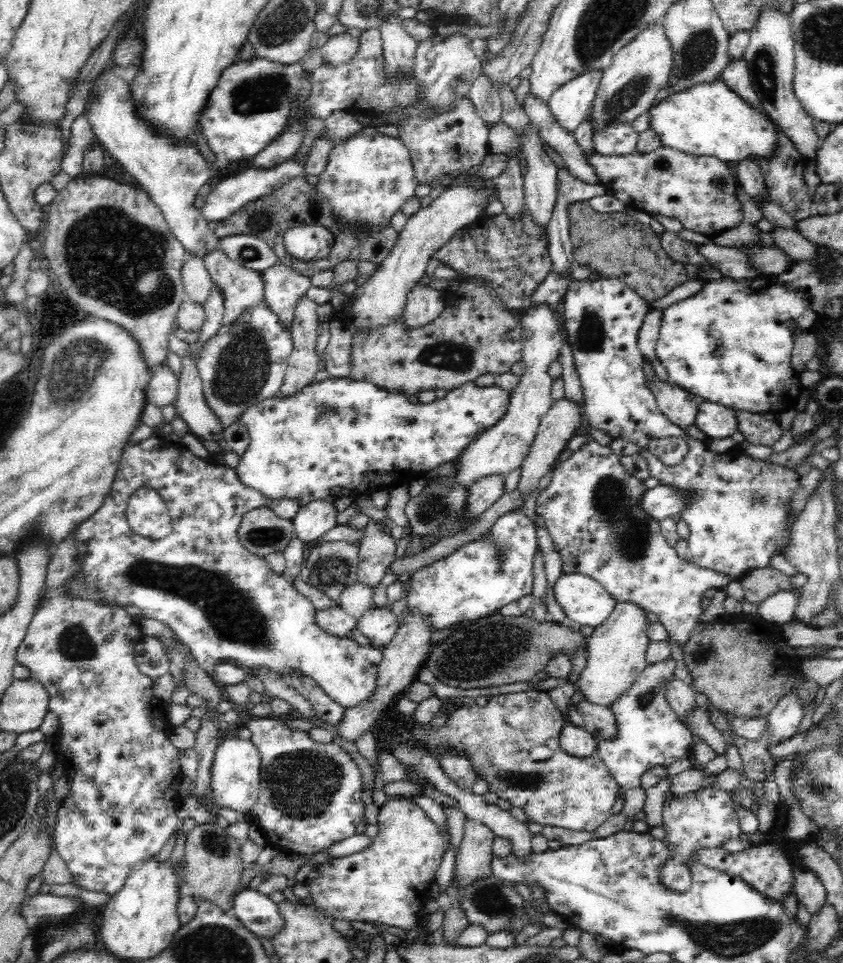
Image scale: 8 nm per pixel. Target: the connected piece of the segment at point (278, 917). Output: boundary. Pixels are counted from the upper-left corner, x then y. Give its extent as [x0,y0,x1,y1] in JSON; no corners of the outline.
[230,889,284,939]

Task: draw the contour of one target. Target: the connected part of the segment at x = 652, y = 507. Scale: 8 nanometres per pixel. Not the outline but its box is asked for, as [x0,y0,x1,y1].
[642,485,687,521]

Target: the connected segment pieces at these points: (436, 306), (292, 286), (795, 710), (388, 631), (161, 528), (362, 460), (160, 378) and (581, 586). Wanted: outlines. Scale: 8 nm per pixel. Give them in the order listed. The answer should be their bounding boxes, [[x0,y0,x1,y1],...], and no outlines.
[[400,283,444,331],[263,262,311,331],[765,692,805,744],[357,607,399,650],[125,488,172,543],[235,378,510,508],[145,365,178,408],[552,572,617,627]]

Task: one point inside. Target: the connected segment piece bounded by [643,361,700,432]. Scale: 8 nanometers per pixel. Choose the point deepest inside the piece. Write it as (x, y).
(680, 407)

